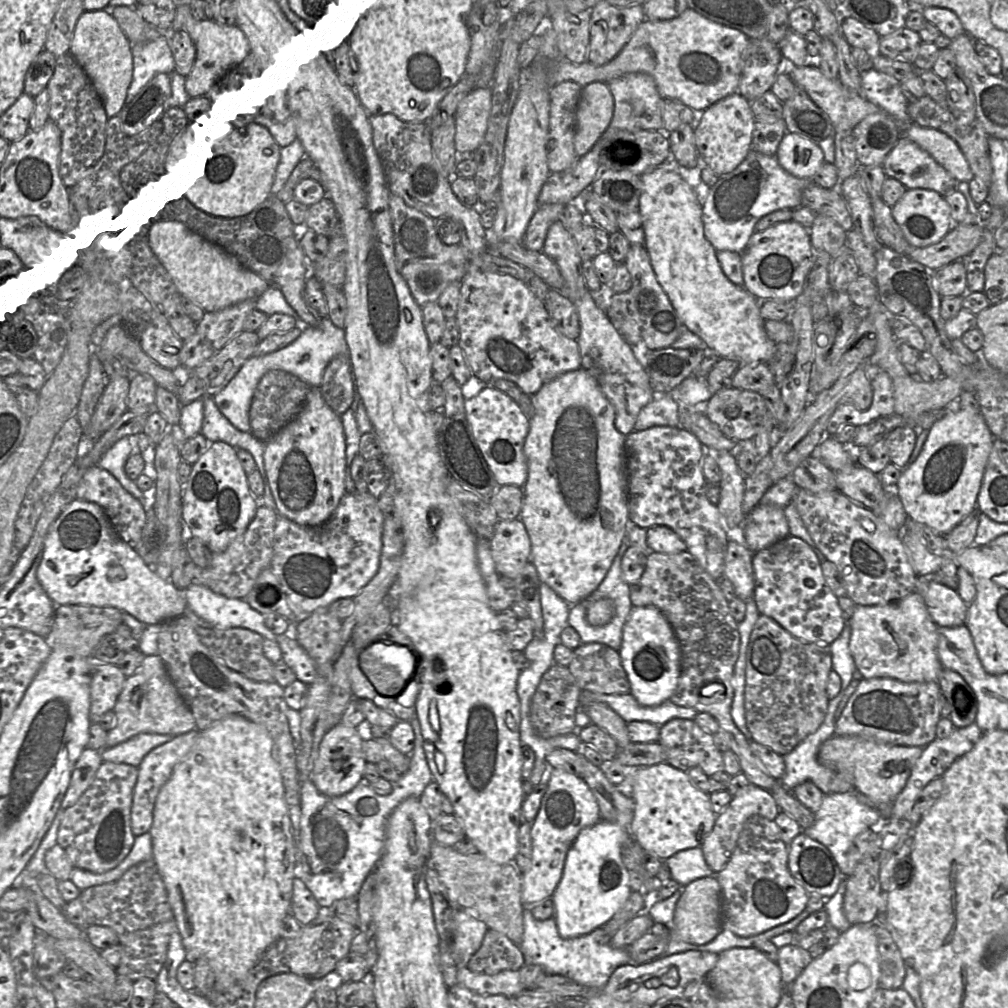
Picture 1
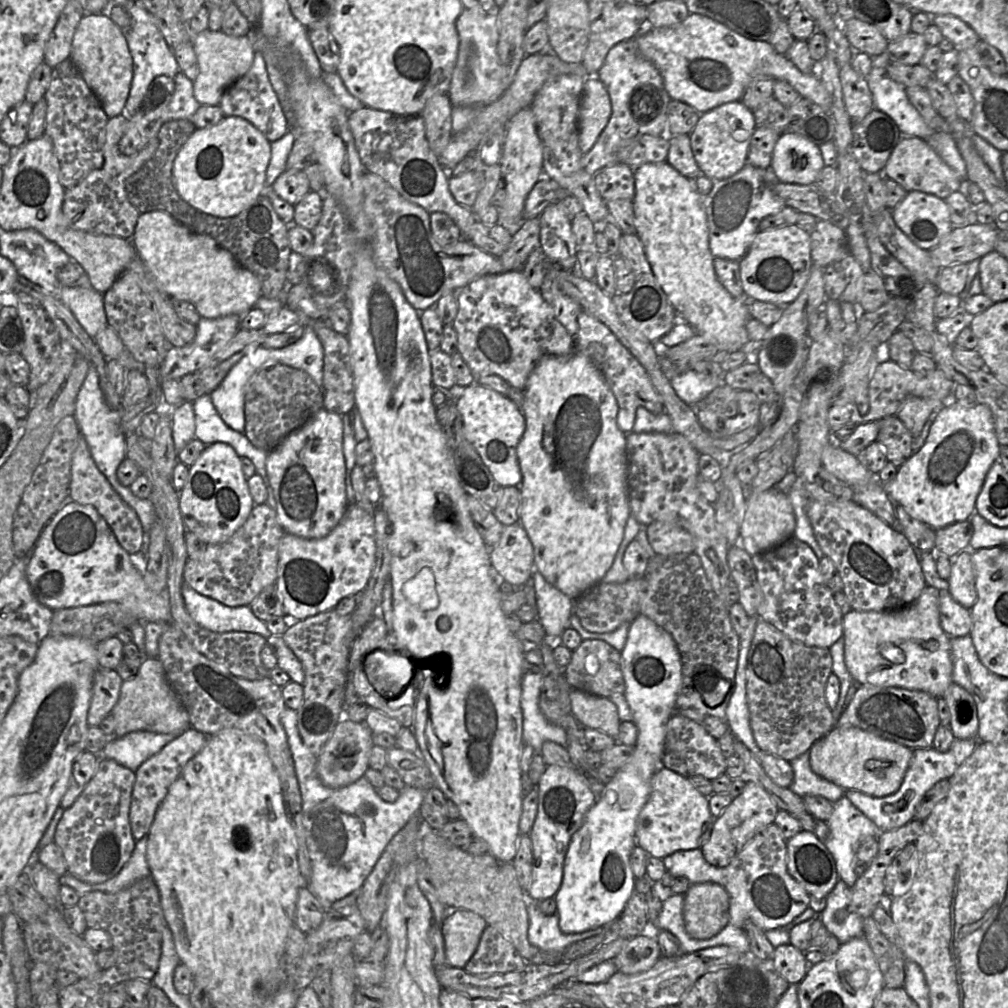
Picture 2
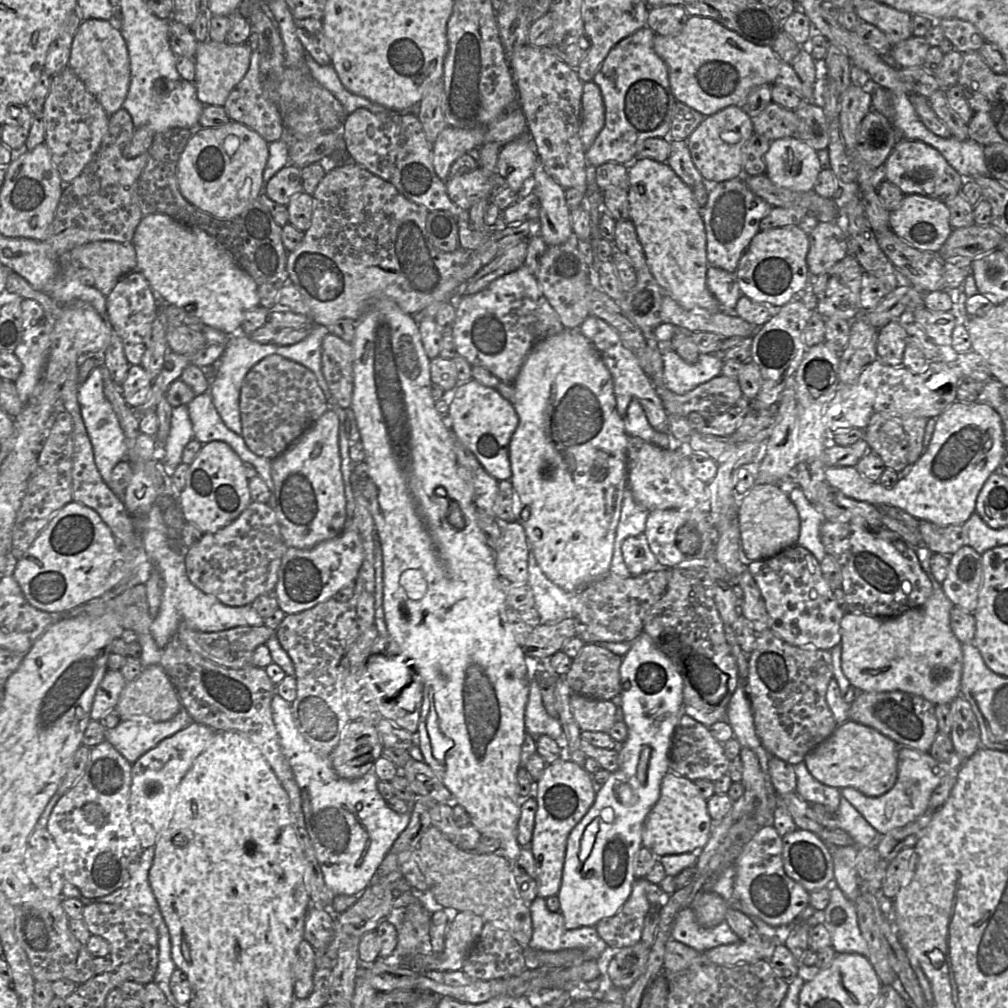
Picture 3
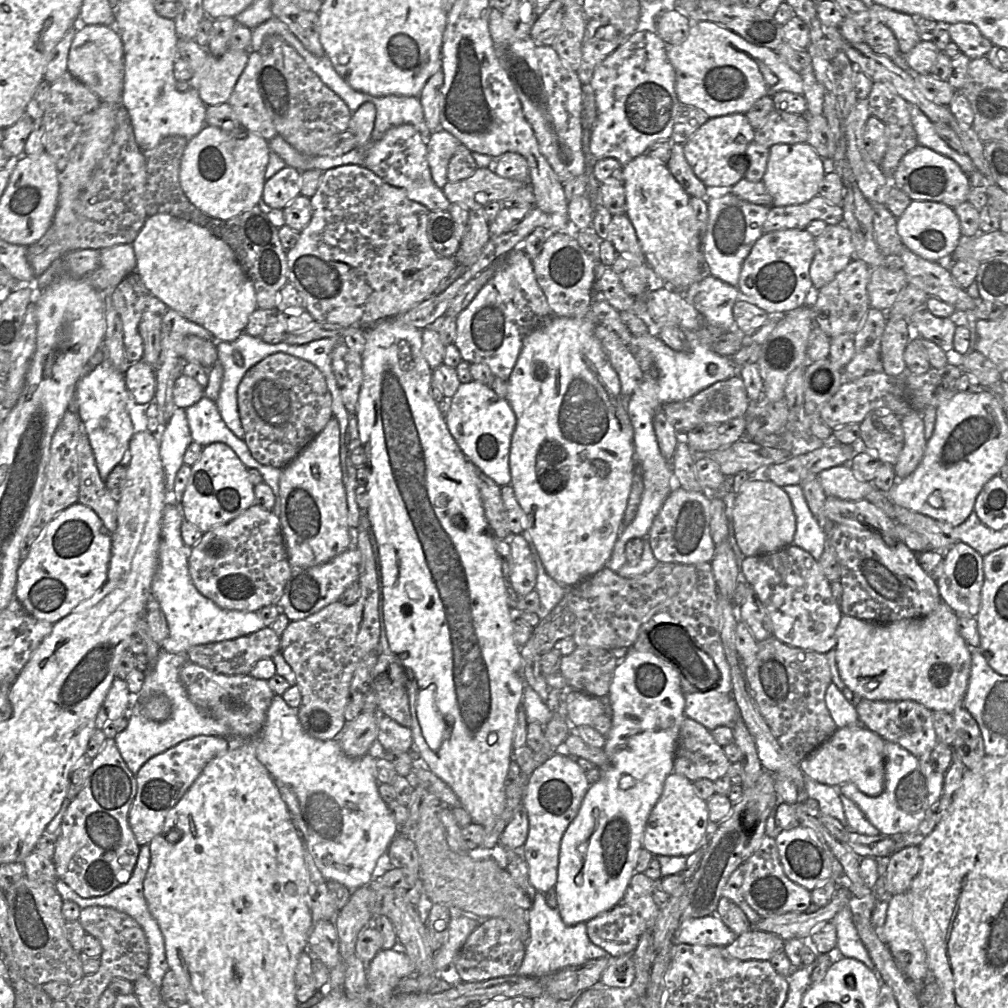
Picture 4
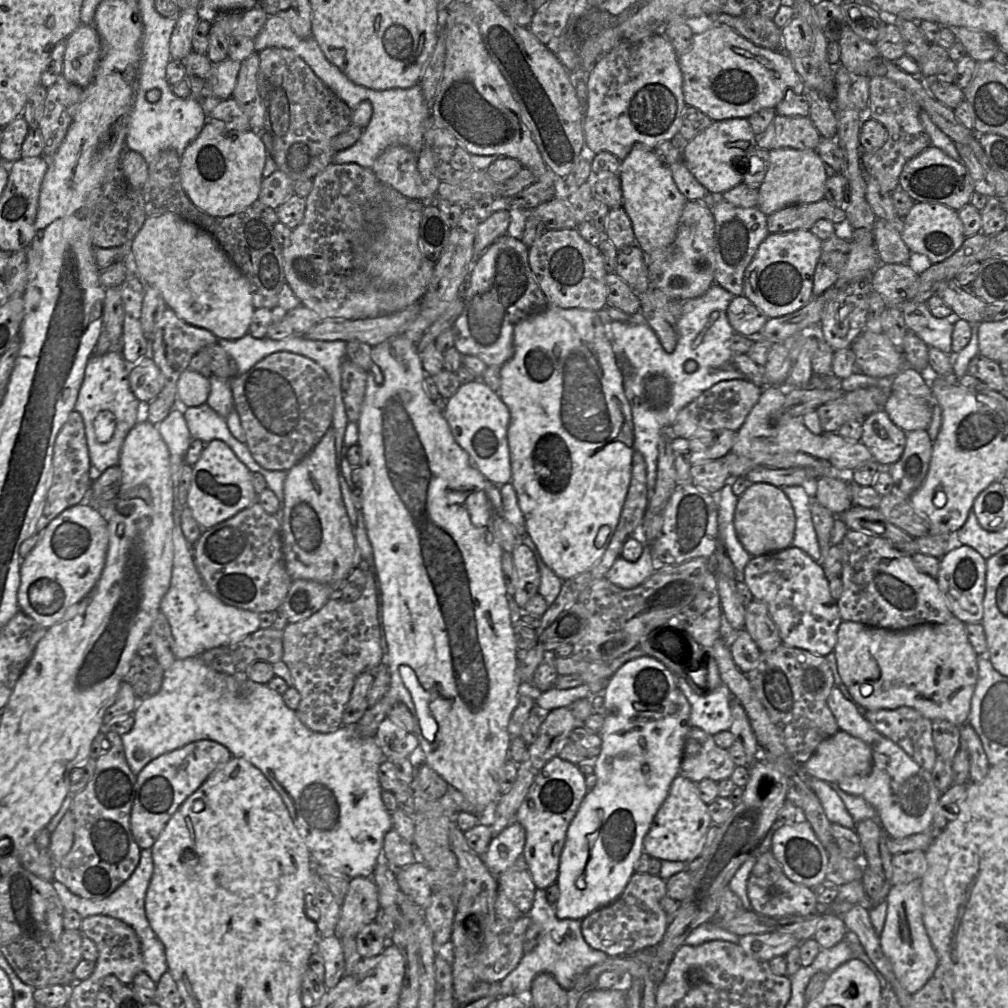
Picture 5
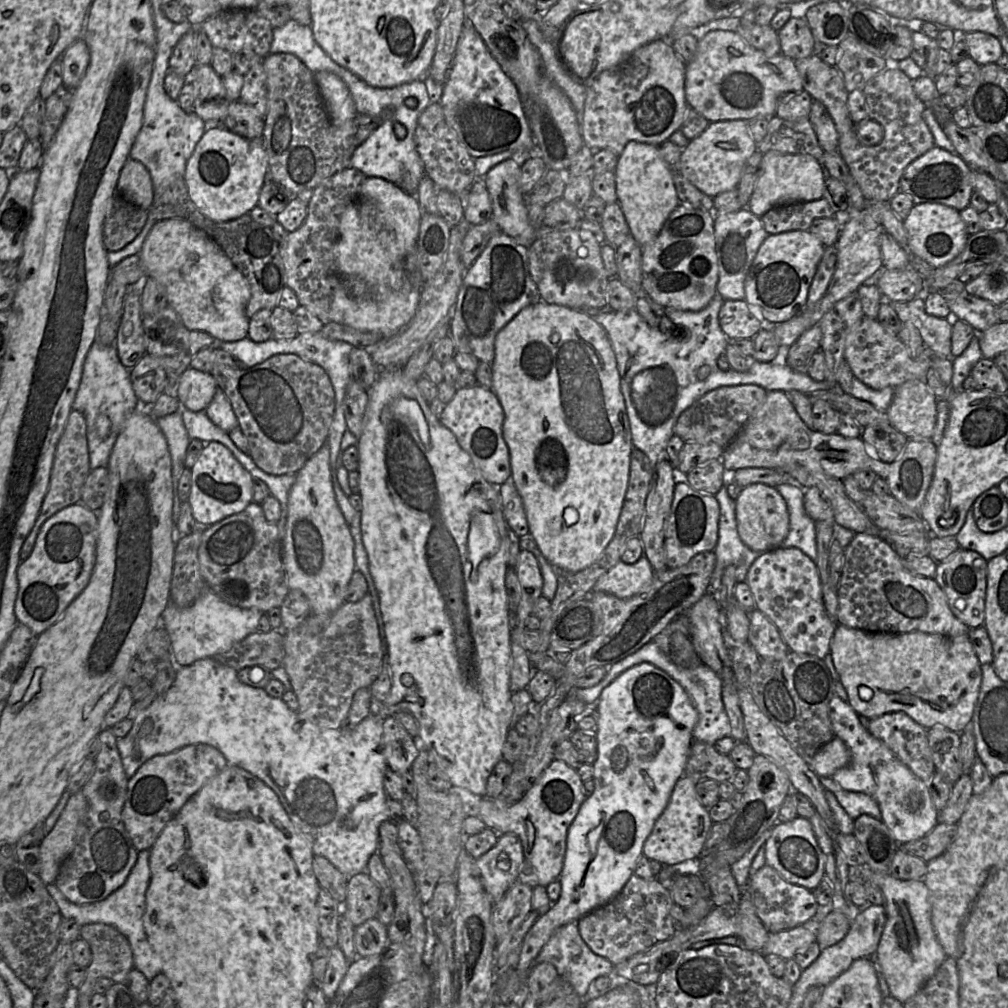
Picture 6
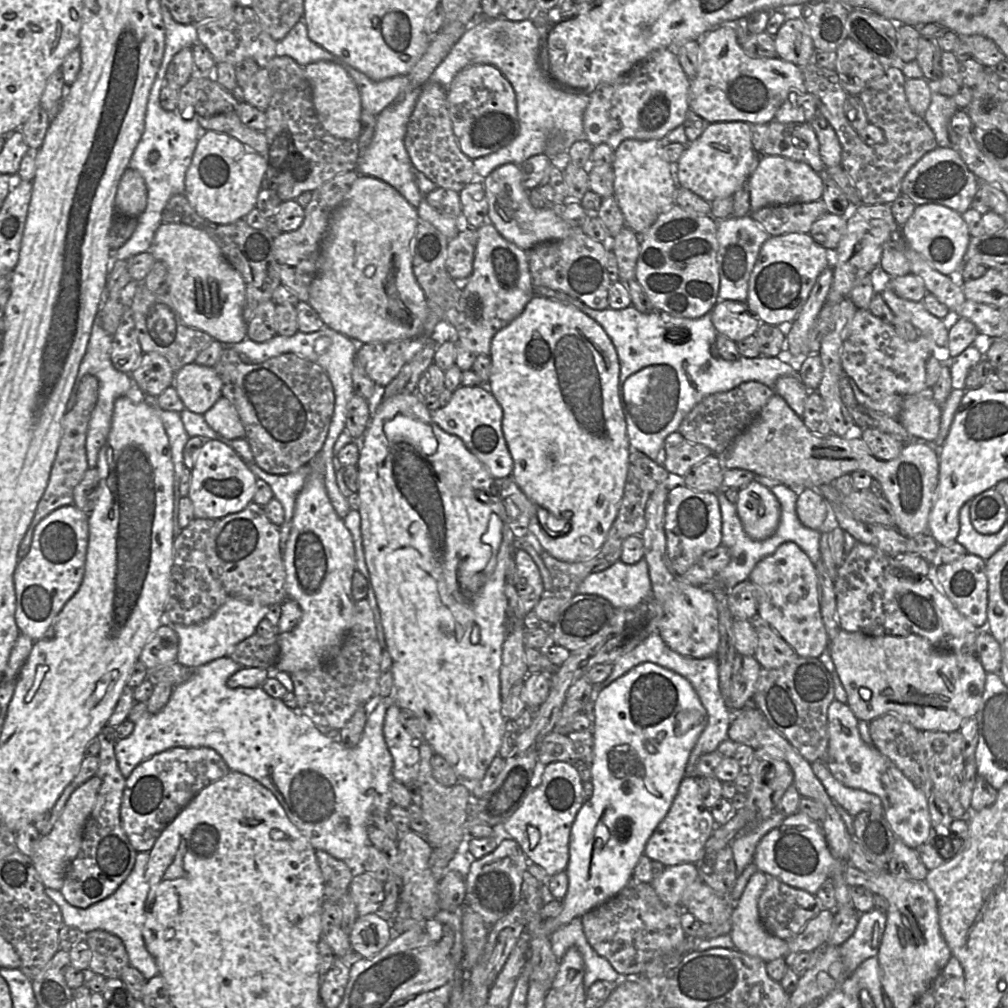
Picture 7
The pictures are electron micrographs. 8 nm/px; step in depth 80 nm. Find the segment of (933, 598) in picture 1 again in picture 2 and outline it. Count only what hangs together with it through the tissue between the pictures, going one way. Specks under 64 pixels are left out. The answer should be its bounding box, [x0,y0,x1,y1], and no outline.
[939,591,970,638]

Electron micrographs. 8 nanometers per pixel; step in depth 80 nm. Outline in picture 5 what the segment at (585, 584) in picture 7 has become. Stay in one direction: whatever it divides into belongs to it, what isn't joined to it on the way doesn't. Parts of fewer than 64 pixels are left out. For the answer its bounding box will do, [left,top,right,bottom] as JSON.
[605,545,654,589]

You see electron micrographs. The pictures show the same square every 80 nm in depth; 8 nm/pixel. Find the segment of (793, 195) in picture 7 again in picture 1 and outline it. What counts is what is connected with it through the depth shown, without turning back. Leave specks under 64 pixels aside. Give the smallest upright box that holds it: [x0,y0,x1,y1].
[776,132,824,179]

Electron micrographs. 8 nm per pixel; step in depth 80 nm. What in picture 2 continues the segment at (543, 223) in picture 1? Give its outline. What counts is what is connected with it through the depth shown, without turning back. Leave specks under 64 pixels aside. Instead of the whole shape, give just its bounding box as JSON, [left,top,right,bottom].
[499,217,540,272]

